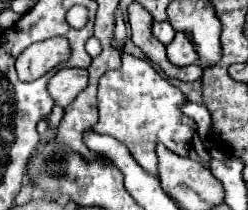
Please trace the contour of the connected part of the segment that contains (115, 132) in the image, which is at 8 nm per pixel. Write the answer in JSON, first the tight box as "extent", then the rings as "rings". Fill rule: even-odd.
{"extent":[97,55,197,175],"rings":[[[123,55],[121,59],[121,69],[99,79],[97,99],[103,101],[103,123],[99,121],[97,133],[113,135],[117,141],[125,141],[125,147],[135,161],[139,161],[139,165],[143,165],[143,169],[147,169],[151,175],[157,175],[157,143],[161,141],[173,153],[185,157],[191,149],[191,137],[197,131],[197,125],[179,111],[179,103],[185,101],[185,95],[171,85],[169,79],[161,77],[149,61],[135,59],[133,55]]]}

